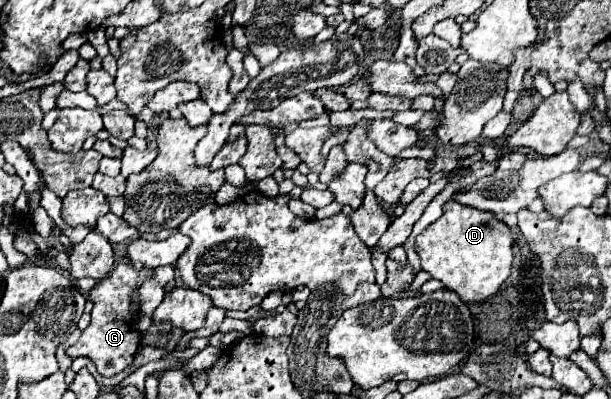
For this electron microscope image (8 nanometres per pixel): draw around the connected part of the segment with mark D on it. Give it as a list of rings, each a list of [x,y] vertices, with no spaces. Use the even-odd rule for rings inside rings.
[[[450,200],[444,204],[444,214],[416,236],[414,250],[420,256],[422,270],[434,280],[440,280],[448,290],[454,290],[464,302],[478,302],[496,294],[510,276],[512,244],[514,238],[510,228],[496,220],[494,214]]]

